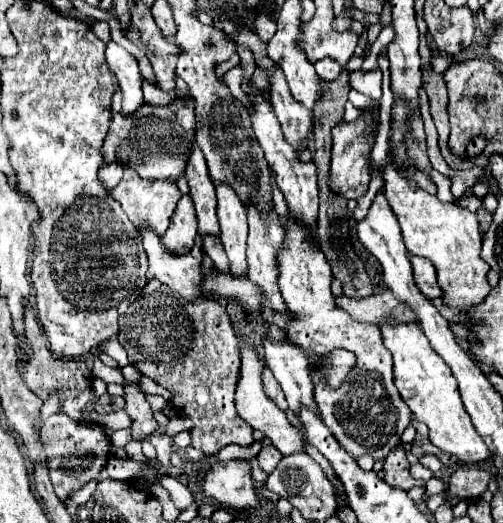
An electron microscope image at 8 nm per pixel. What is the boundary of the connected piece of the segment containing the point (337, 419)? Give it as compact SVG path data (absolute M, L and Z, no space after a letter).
M288 214L284 244L278 254L278 272L278 286L288 310L302 316L290 324L288 336L296 346L304 348L312 368L318 366L318 358L332 348L346 348L356 354L356 368L338 390L330 390L324 380L314 374L314 402L318 404L324 424L352 456L370 454L374 460L384 460L388 450L400 442L404 428L412 420L412 412L404 406L394 386L392 354L388 354L384 342L380 342L380 328L376 324L356 322L344 310L336 308L334 294L330 292L330 266L314 242L312 230L296 224L292 214Z

